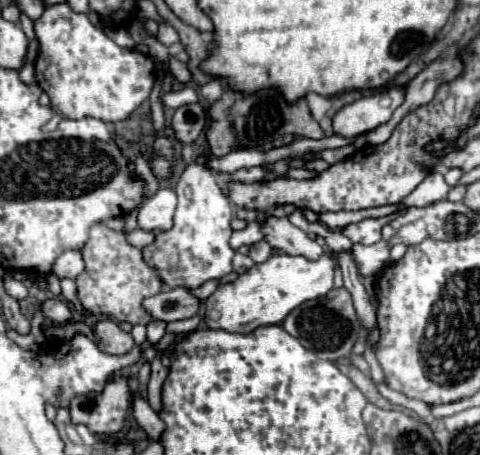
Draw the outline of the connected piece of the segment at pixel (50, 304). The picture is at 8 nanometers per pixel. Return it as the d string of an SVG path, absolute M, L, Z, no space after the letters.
M48 298L46 302L40 302L40 308L52 324L66 324L72 318L72 310L62 298Z

